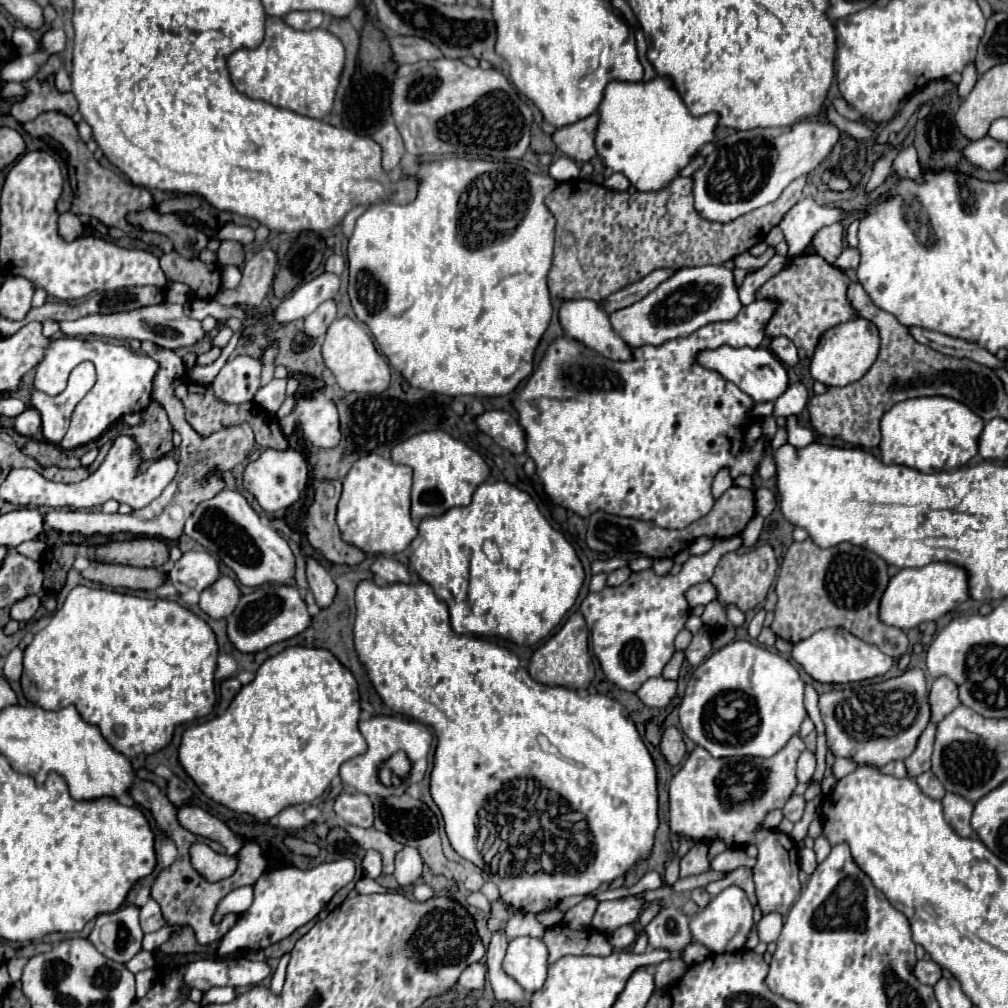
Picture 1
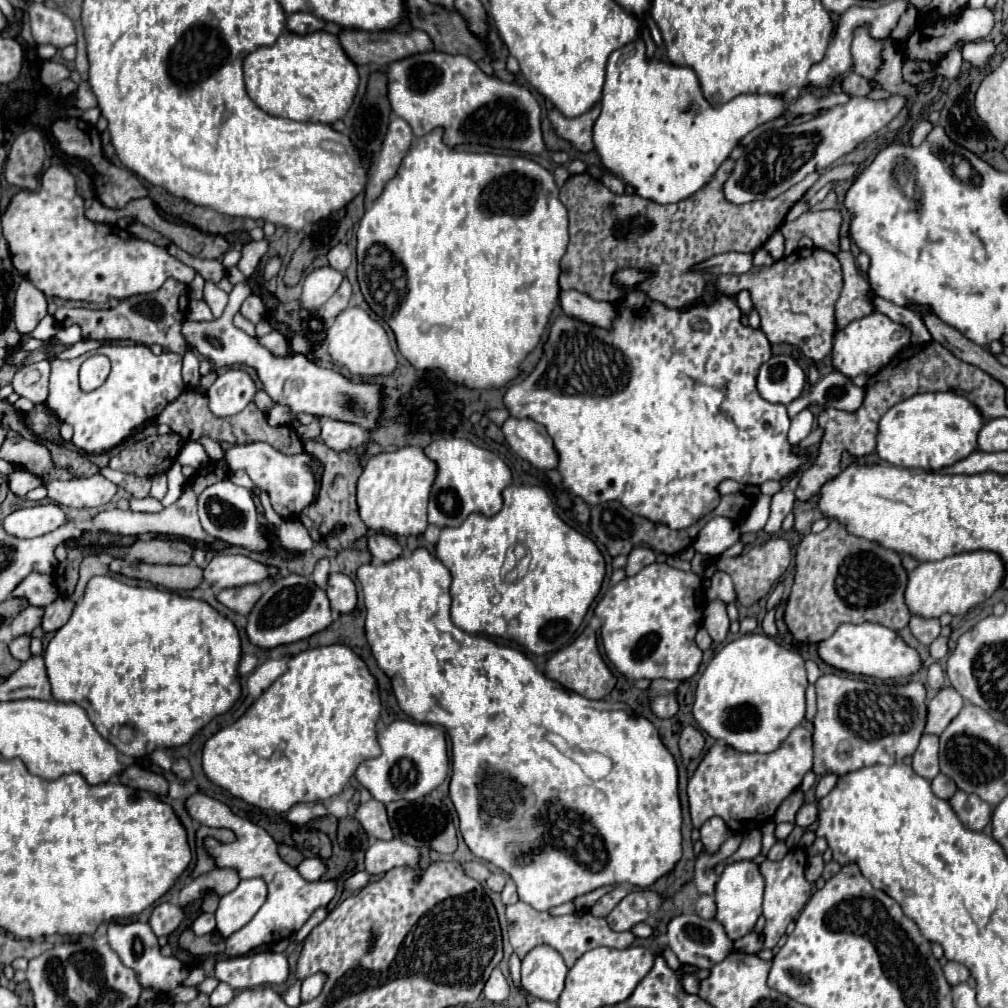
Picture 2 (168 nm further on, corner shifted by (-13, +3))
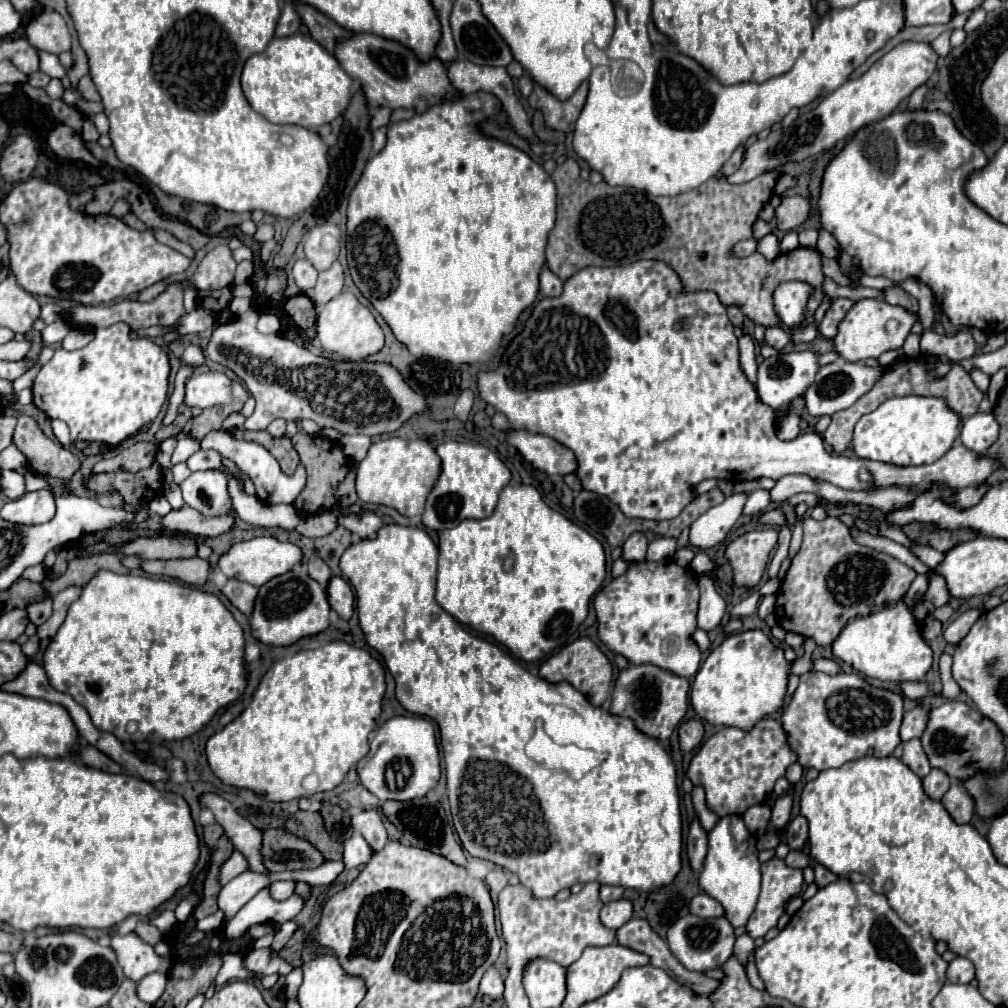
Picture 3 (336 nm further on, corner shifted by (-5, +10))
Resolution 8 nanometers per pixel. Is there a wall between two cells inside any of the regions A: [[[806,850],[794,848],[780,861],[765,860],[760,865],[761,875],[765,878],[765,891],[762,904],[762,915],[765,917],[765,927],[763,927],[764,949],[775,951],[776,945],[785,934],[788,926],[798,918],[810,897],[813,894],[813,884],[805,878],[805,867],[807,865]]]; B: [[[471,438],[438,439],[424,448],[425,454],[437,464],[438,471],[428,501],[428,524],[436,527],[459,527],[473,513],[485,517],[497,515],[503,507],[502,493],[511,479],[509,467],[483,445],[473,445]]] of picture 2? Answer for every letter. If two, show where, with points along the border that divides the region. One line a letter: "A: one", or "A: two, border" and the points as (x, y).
A: one
B: one

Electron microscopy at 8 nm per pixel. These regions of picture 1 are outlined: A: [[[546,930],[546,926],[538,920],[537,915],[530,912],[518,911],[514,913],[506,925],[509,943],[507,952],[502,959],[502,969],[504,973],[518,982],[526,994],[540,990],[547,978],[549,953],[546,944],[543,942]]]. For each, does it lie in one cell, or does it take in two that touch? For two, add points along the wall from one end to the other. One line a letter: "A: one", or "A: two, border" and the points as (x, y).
A: two, border (509, 939), (517, 935), (532, 935), (542, 940)

